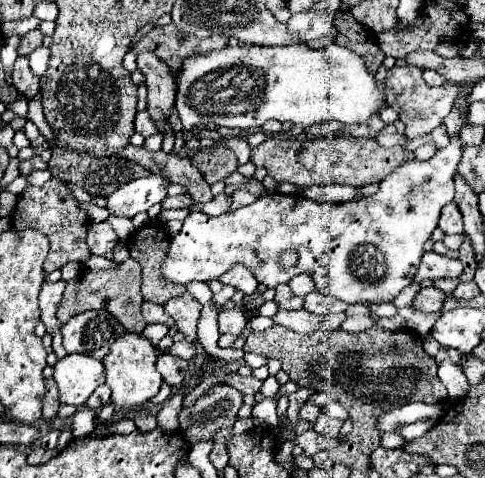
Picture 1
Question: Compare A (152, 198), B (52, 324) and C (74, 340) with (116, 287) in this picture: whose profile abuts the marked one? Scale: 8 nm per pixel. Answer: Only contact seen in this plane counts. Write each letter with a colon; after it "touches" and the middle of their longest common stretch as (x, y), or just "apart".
A: apart
B: touches (59, 303)
C: touches (98, 309)

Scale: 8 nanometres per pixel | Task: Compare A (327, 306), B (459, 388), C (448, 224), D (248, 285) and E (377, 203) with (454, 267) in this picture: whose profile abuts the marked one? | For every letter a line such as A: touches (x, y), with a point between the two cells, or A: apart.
A: apart
B: apart
C: apart
D: apart
E: touches (418, 266)

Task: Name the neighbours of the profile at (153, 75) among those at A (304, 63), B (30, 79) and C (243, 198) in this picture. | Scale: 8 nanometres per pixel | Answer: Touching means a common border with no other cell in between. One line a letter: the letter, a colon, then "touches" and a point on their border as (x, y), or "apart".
A: touches (175, 91)
B: apart
C: apart

